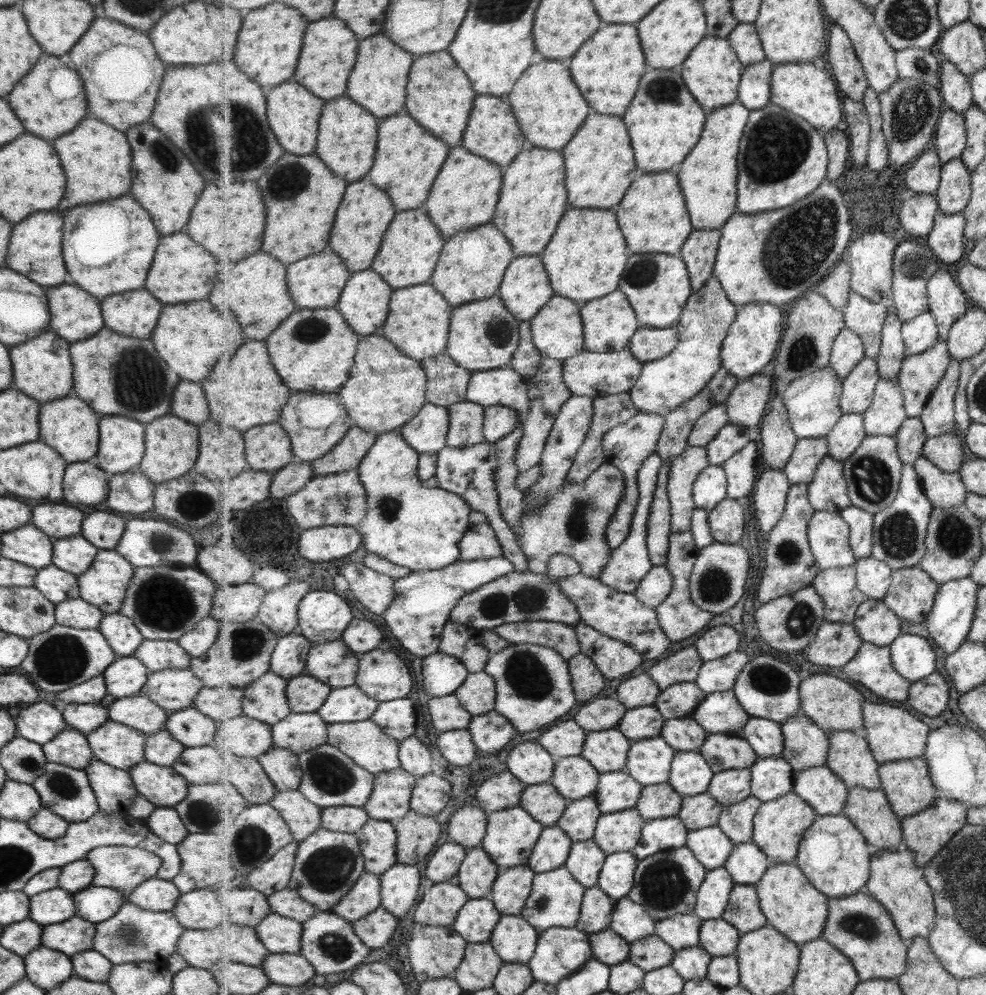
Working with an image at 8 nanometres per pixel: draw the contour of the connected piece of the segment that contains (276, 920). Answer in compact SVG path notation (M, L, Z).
M271 912L255 928L271 953L300 954L302 951L303 925L298 920Z

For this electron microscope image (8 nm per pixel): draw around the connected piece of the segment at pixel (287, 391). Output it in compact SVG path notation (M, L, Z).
M253 340L249 344L243 344L243 348L239 348L235 360L215 362L213 370L201 382L209 406L209 420L213 418L217 424L223 426L231 424L233 428L243 433L261 424L277 422L293 390L283 382L282 376L275 370L271 360L267 344L261 340Z

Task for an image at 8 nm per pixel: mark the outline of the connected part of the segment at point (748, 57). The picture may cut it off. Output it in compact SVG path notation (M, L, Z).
M738 23L728 36L745 68L766 59L766 52L755 23Z

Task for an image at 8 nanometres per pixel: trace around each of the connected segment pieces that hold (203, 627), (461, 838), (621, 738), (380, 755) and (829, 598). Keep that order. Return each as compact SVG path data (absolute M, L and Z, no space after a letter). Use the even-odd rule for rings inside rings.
M213 618L199 620L195 627L182 634L176 643L190 656L201 656L215 641L218 633L219 622Z
M459 804L448 821L448 840L470 850L481 847L487 836L488 813L479 805Z
M618 728L589 731L582 756L591 761L600 773L626 770L632 741Z
M372 718L355 723L329 724L328 743L335 745L359 766L366 768L375 775L402 767L400 741L389 736Z
M855 566L822 570L811 586L823 597L828 622L854 623L861 604L869 598L859 590Z

